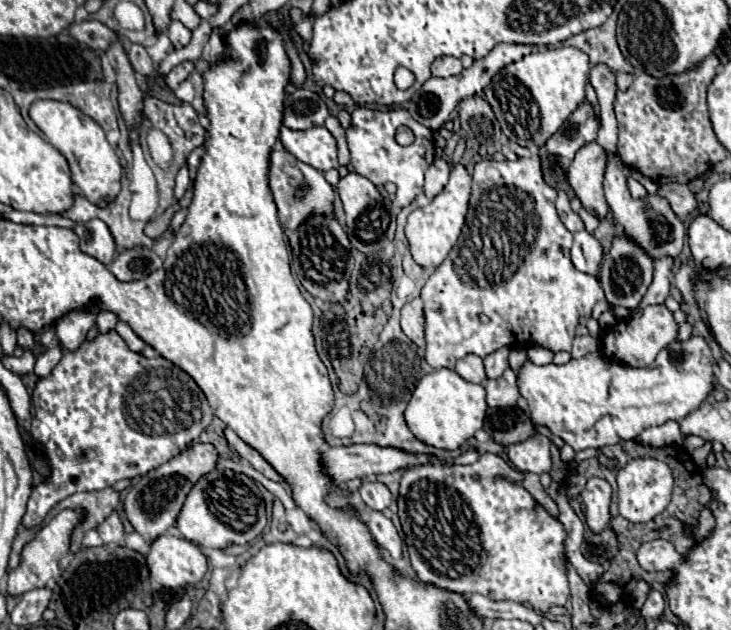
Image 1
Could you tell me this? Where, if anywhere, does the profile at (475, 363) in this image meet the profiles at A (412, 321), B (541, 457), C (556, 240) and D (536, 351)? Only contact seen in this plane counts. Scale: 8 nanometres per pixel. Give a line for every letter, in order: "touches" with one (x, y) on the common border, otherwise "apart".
A: apart
B: apart
C: touches (466, 355)
D: apart

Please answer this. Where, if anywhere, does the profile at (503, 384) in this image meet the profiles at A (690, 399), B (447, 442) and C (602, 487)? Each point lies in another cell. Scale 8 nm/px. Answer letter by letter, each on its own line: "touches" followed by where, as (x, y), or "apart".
A: touches (517, 385)
B: touches (486, 396)
C: apart

